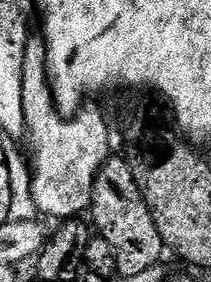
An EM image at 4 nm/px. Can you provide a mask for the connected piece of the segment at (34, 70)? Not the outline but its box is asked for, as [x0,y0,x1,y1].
[22,37,111,221]

